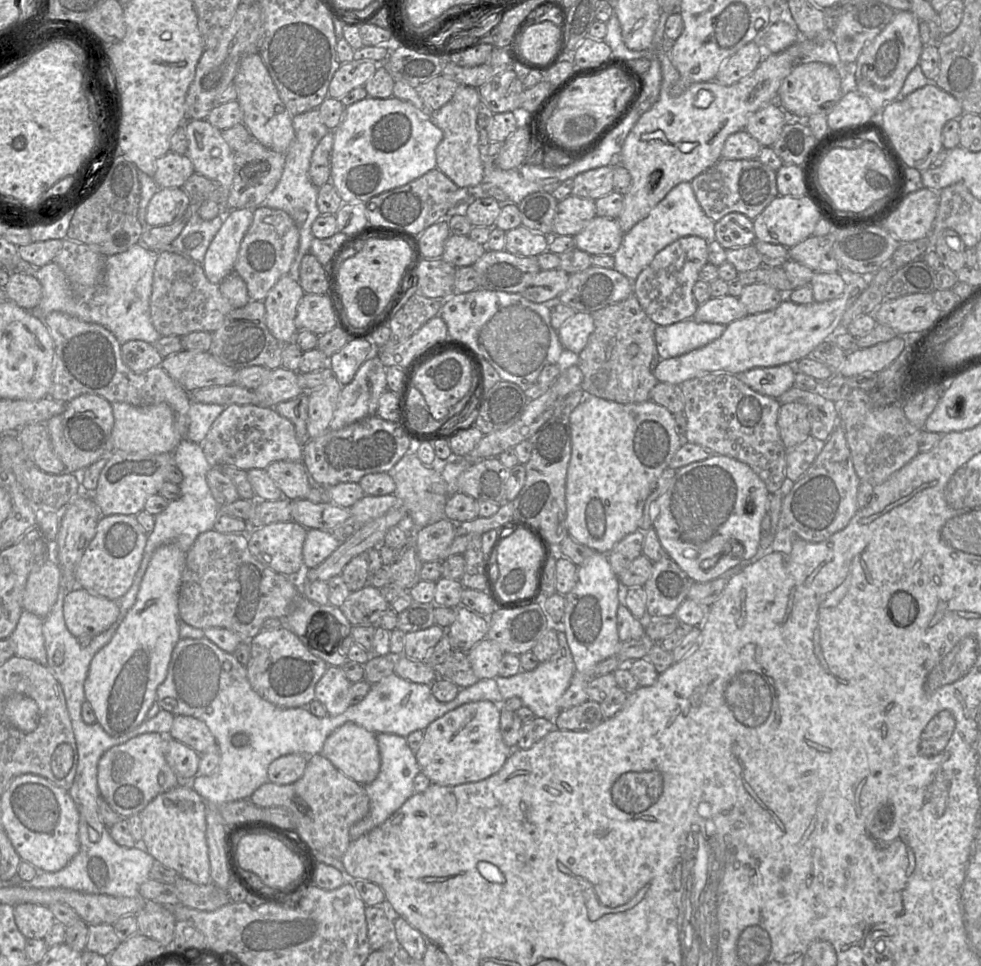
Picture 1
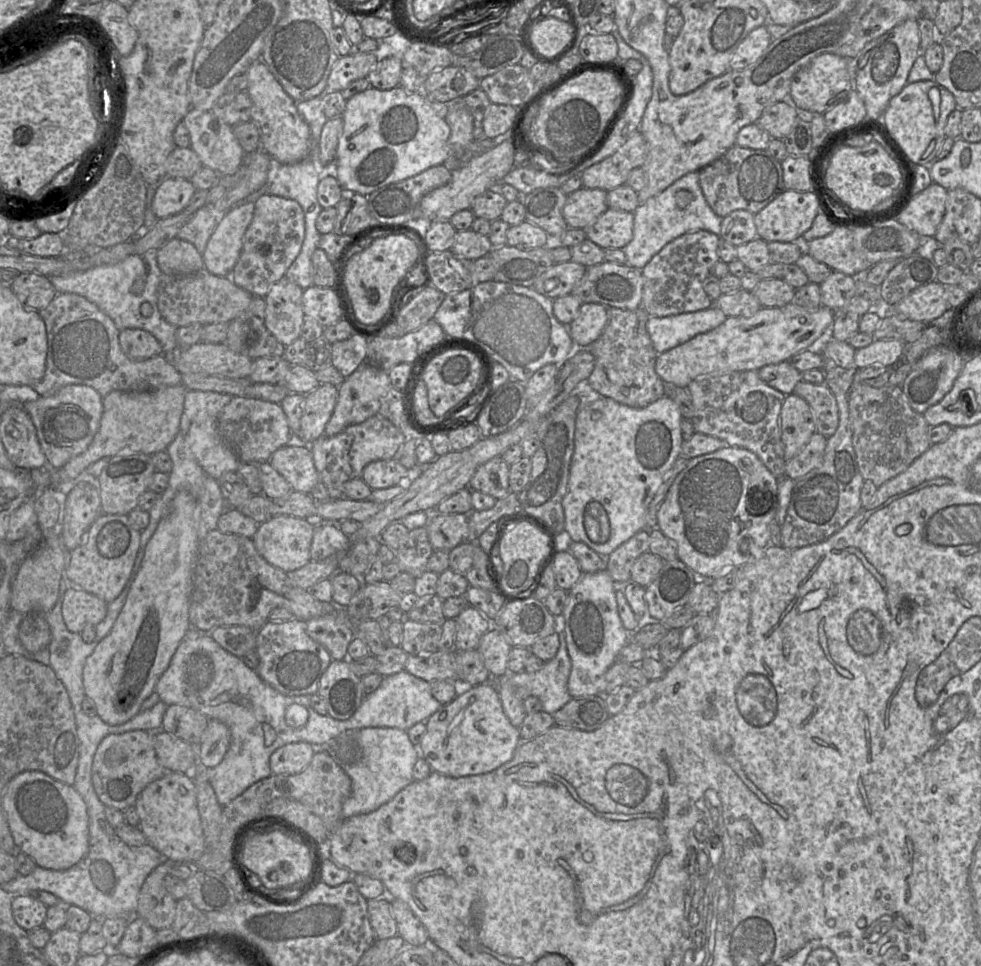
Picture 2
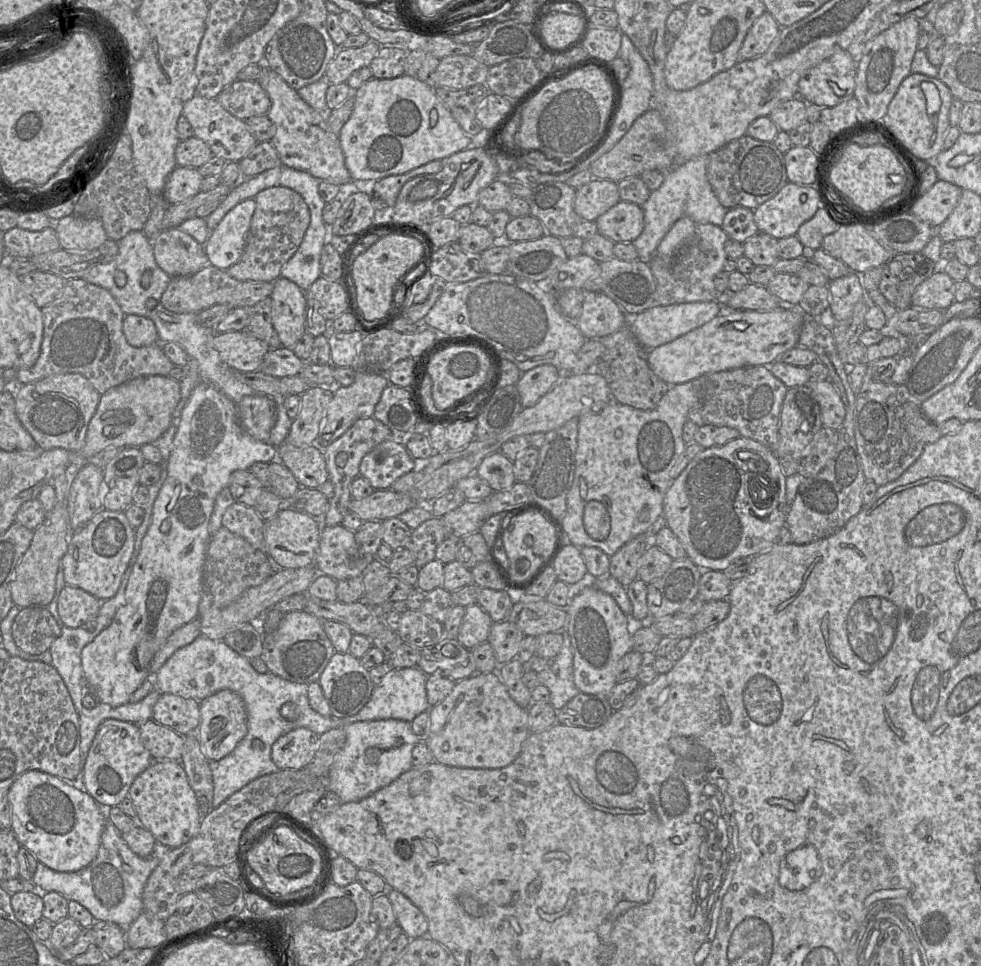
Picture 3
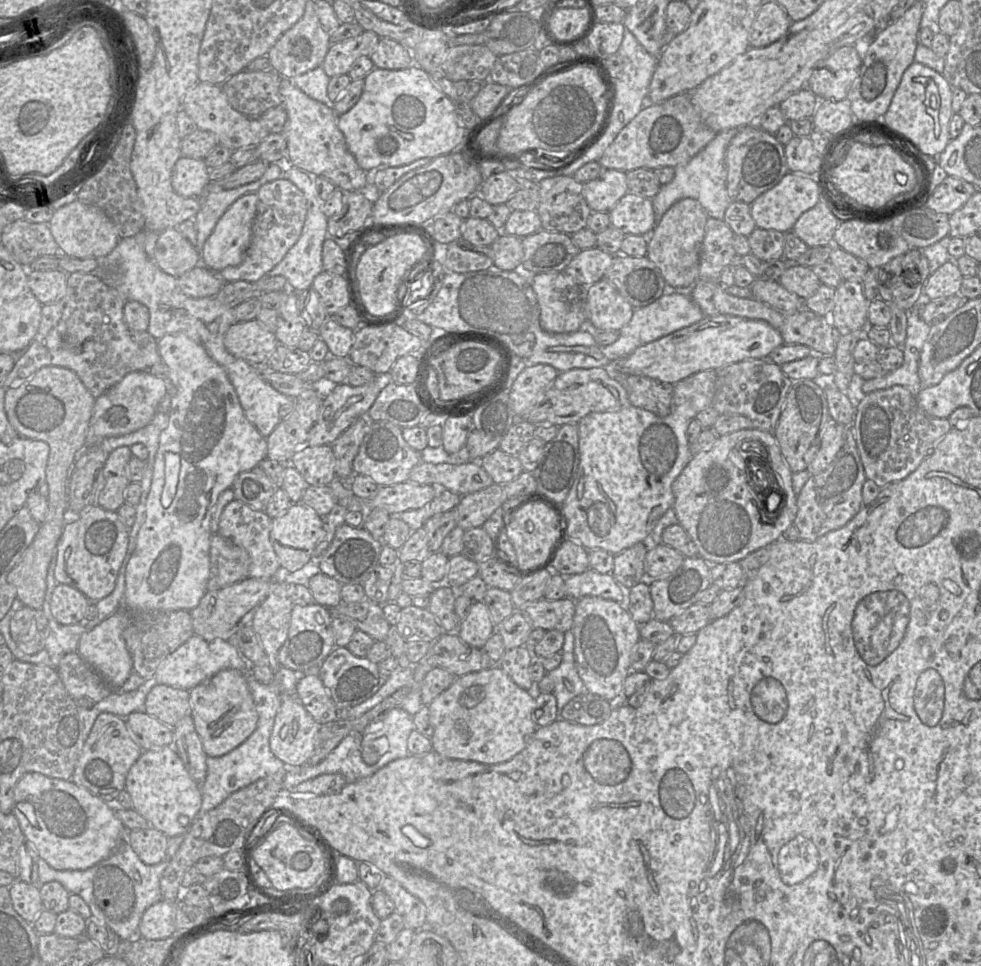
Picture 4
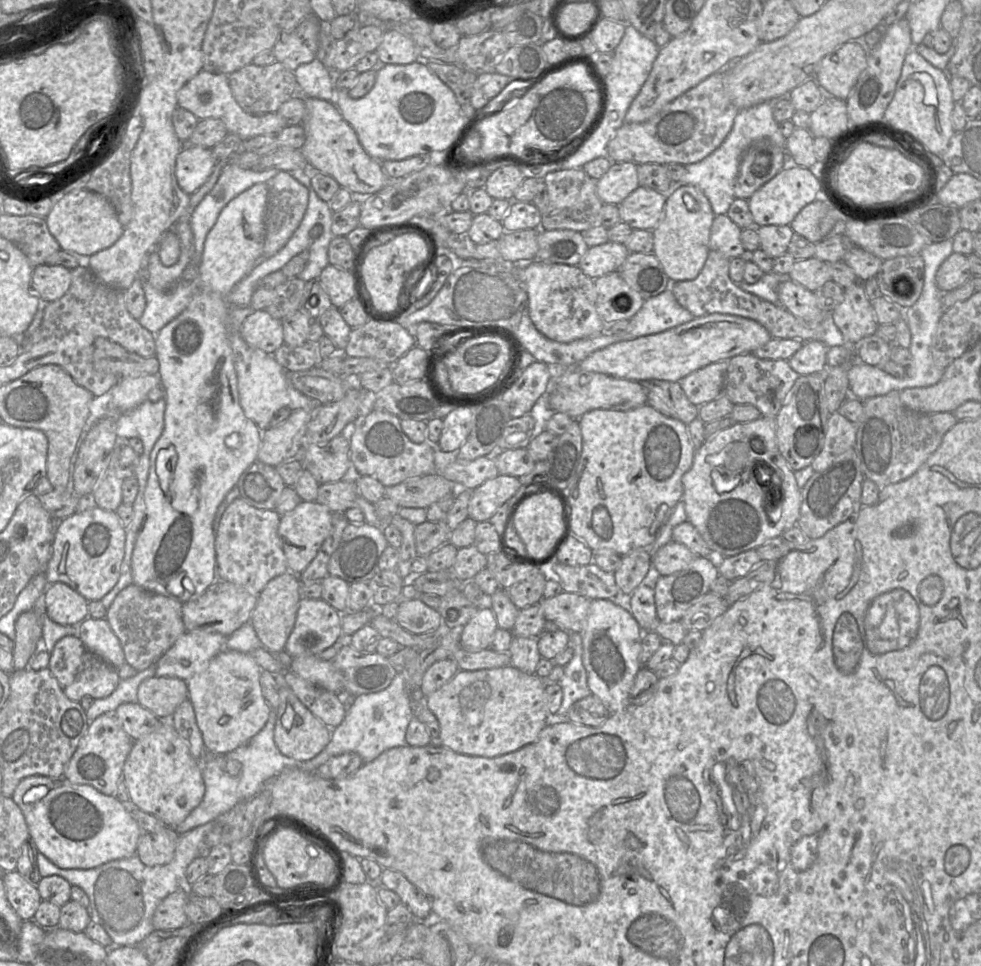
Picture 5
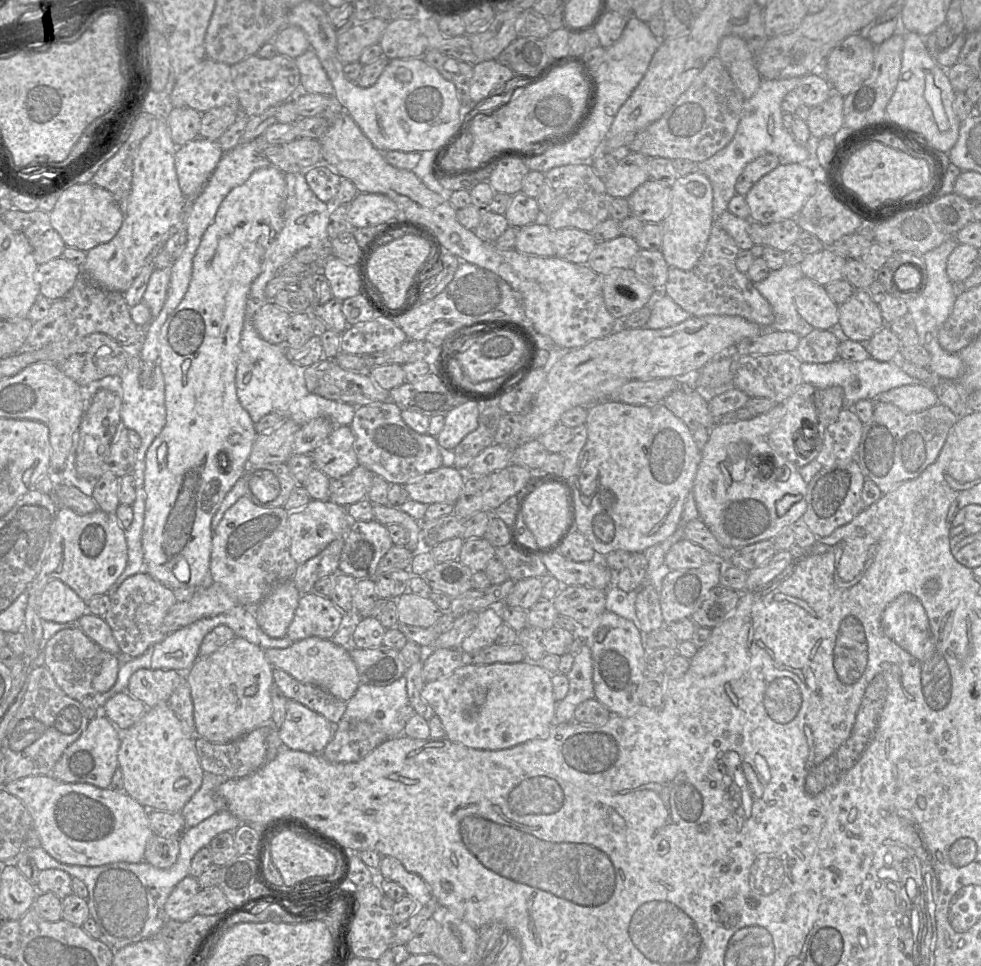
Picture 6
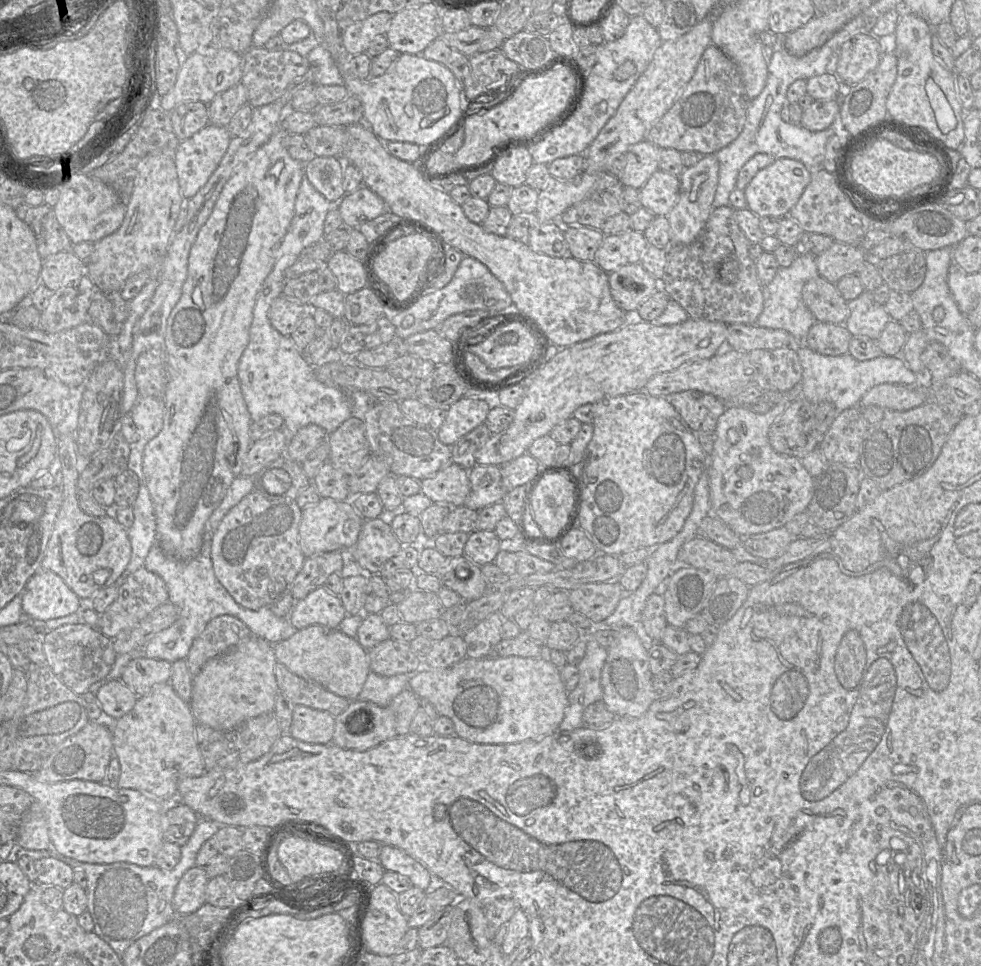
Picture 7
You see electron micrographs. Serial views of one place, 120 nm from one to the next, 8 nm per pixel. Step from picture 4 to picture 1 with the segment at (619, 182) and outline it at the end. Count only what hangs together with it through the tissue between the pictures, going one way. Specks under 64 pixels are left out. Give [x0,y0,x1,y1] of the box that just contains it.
[552,194,596,236]

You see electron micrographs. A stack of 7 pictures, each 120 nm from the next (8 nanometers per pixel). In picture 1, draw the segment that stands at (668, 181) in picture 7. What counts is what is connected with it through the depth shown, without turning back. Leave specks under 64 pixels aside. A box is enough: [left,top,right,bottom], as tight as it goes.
[573,216,624,255]

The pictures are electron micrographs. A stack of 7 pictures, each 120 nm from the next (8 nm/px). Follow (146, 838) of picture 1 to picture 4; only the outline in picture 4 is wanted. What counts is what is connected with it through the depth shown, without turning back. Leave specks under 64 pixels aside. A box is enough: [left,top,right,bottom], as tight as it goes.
[124,746,202,838]

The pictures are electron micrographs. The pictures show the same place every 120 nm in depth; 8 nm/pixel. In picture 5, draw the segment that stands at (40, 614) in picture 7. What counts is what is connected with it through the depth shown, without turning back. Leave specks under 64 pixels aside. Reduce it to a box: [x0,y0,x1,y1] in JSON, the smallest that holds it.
[43,583,89,626]

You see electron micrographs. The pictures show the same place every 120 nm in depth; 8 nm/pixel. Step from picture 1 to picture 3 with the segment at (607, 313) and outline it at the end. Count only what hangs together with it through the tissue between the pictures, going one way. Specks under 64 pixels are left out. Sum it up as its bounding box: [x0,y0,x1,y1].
[588,324,670,410]

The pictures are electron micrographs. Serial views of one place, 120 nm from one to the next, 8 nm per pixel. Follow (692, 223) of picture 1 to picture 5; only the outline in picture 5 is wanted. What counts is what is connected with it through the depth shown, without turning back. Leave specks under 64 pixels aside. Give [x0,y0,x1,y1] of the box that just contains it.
[675,99,787,214]

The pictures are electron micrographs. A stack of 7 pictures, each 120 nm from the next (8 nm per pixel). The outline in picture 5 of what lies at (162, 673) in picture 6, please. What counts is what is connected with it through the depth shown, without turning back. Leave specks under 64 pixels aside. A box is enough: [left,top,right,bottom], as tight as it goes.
[137,677,187,720]

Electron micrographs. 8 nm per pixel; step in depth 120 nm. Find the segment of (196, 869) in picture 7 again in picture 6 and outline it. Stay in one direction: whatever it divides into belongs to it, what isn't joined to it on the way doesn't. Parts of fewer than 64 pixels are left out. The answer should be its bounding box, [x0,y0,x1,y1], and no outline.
[165,875,200,922]

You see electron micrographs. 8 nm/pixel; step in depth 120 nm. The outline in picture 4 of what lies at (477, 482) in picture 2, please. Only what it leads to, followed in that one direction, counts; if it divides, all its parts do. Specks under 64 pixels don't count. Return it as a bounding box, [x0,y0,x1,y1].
[471,448,523,485]

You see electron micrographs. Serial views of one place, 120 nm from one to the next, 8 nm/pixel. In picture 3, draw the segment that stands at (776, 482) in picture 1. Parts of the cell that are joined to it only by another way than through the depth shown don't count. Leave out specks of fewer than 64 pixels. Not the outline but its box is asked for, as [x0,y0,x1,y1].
[698,366,788,453]

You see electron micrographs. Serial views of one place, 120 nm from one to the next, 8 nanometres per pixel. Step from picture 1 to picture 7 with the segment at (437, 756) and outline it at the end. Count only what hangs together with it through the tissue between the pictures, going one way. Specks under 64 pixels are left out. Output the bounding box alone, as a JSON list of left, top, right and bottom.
[408,657,568,744]

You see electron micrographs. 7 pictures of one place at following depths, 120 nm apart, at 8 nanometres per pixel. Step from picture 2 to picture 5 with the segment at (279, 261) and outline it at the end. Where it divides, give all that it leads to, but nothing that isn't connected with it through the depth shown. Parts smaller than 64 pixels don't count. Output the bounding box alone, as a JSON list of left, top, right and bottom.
[258,171,308,262]

